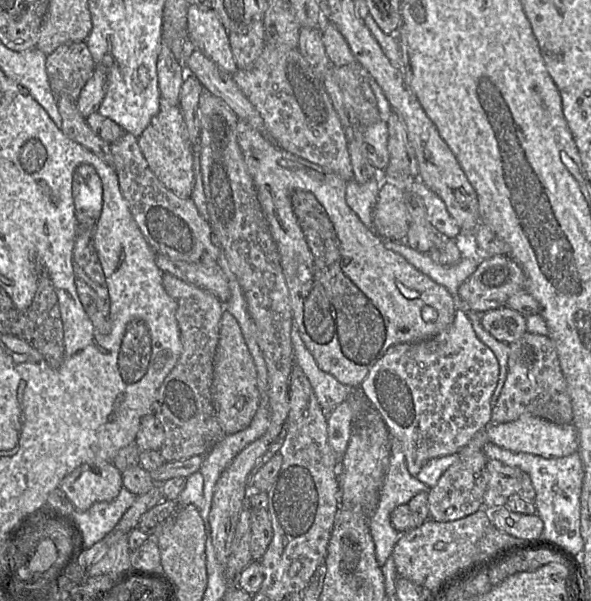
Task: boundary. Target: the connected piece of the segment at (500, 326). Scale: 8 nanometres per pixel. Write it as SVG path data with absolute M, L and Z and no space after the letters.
M507 305L483 313L481 324L495 339L508 344L527 332L526 318Z

